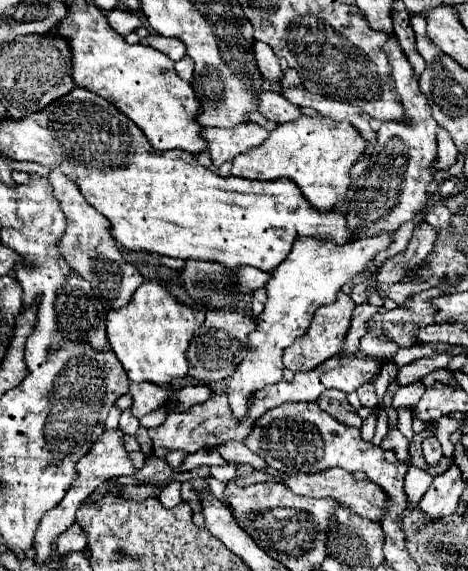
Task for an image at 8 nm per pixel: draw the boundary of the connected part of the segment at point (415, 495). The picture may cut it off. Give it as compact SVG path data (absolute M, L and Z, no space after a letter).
M408 468L408 474L406 474L406 480L404 480L404 488L406 488L406 496L410 498L410 506L414 508L418 504L418 500L422 498L422 494L426 492L426 488L430 486L432 482L432 476L426 474L424 470L420 468Z

